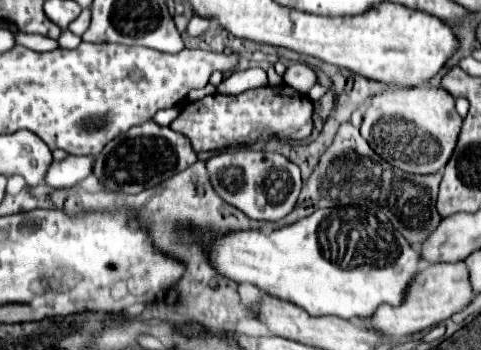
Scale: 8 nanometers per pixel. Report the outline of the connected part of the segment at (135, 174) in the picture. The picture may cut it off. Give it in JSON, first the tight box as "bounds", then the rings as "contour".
{"bounds":[93,120,197,194],"contour":[[[149,120],[143,126],[135,126],[127,130],[127,134],[121,134],[119,138],[111,140],[103,148],[103,152],[95,158],[93,172],[107,190],[123,190],[125,194],[139,194],[145,188],[153,188],[163,180],[175,176],[183,168],[191,166],[195,160],[197,154],[191,148],[187,136]]]}

